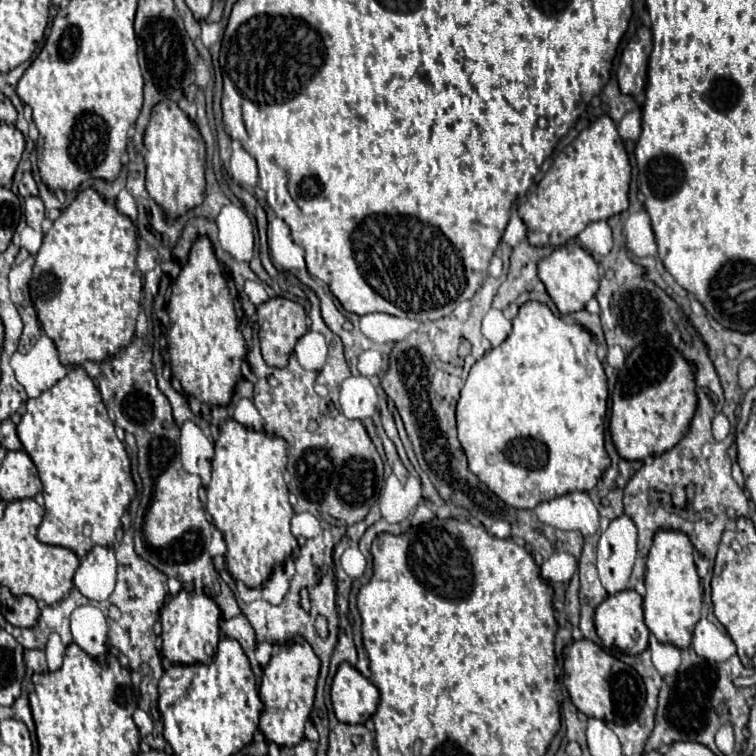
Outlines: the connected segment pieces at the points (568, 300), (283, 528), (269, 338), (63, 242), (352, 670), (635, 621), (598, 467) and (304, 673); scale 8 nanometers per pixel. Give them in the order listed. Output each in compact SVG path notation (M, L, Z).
M565 244L565 246L555 248L549 256L545 256L541 260L541 264L537 266L537 272L561 314L571 314L571 312L583 310L585 304L591 298L595 298L595 294L599 290L599 278L601 278L599 266L593 260L593 256L577 244Z
M235 420L221 424L215 442L211 484L207 488L207 512L213 518L213 526L225 538L225 564L229 574L247 588L261 588L271 572L283 566L297 546L289 530L293 508L283 480L285 466L287 442L283 438L247 430Z
M271 298L257 308L259 340L265 362L285 368L297 340L307 332L305 308L289 298Z
M85 188L77 198L61 210L61 216L43 236L43 244L35 254L29 296L37 310L45 334L57 344L63 366L79 366L85 360L103 362L109 354L131 344L135 336L135 320L141 308L143 274L137 270L137 232L131 218L121 214L115 204L103 198L95 188Z
M341 664L331 686L331 702L339 722L365 724L377 710L379 690L351 664Z
M623 590L607 596L595 612L595 630L605 648L619 648L625 654L641 654L647 648L649 630L643 622L643 598L635 590Z
M529 300L525 302L517 316L513 318L513 330L505 338L503 344L491 348L481 360L477 360L467 376L467 382L461 390L461 398L457 402L457 428L459 442L467 454L469 470L489 486L505 504L513 508L535 508L539 502L551 500L553 496L563 496L565 492L591 492L599 480L599 476L609 466L609 456L605 452L605 414L607 414L607 376L603 372L603 364L597 358L597 344L587 328L581 324L565 324L559 316L555 316L545 304Z
M303 638L275 646L269 664L263 668L263 680L259 686L259 698L265 704L259 730L263 732L267 742L273 742L277 746L293 746L303 740L303 728L313 708L319 664L321 662L315 656L313 648Z

